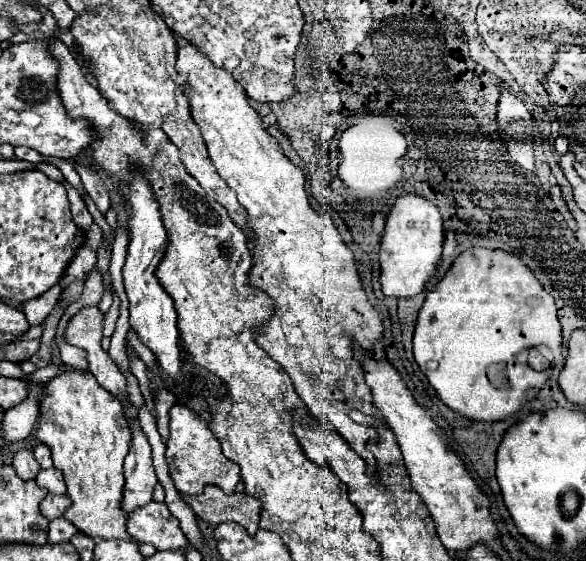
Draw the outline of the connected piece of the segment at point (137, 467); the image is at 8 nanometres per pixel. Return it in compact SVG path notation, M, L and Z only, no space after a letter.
M128 416L124 418L126 418L126 426L132 432L132 440L130 440L130 454L126 456L126 462L124 462L126 484L124 484L122 508L126 514L130 514L152 500L152 492L158 478L152 466L150 444L146 434L140 428L140 422L128 420Z

